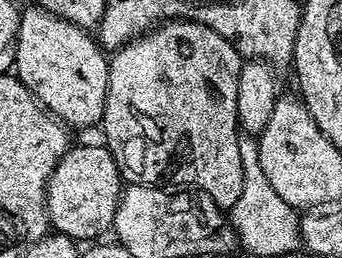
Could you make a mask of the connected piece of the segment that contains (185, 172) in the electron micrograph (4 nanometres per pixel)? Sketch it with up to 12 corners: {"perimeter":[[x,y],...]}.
{"perimeter":[[170,20],[108,61],[128,184],[242,195],[242,57]]}

